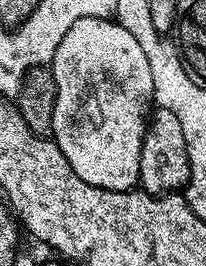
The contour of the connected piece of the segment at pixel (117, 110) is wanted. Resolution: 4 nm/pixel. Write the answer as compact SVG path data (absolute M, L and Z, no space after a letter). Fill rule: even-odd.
M83 17L74 22L66 35L62 35L62 43L58 43L54 51L50 68L52 81L56 84L52 137L62 155L66 155L66 163L70 163L78 179L94 187L119 193L137 188L146 122L154 101L150 59L146 59L142 43L138 43L138 39L134 39L134 35L114 19Z

